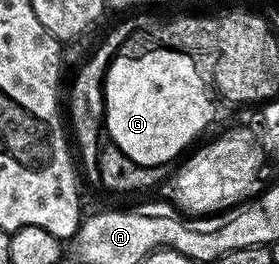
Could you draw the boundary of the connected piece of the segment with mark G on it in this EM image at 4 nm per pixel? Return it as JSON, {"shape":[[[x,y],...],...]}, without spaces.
{"shape":[[[152,47],[139,57],[122,56],[115,56],[110,62],[110,68],[106,70],[105,132],[109,140],[120,147],[124,155],[128,155],[128,159],[141,165],[170,165],[173,157],[181,158],[209,127],[216,106],[211,86],[198,62],[183,50]]]}

